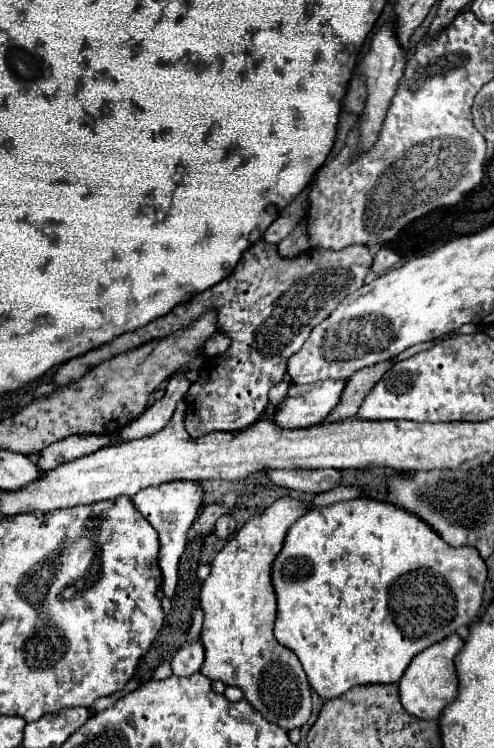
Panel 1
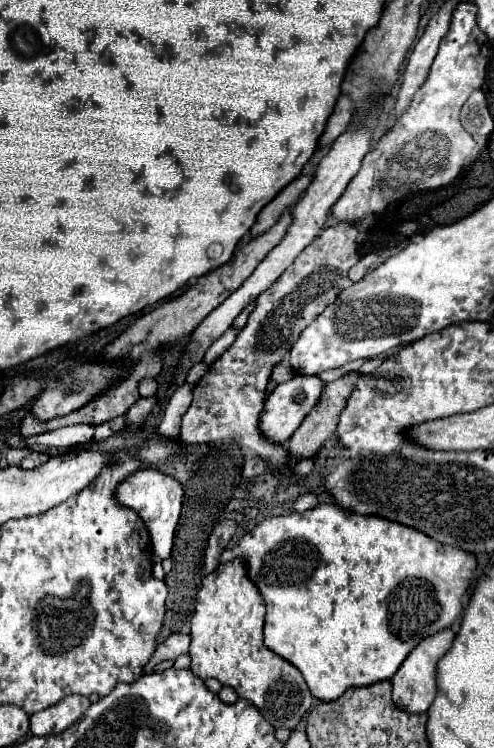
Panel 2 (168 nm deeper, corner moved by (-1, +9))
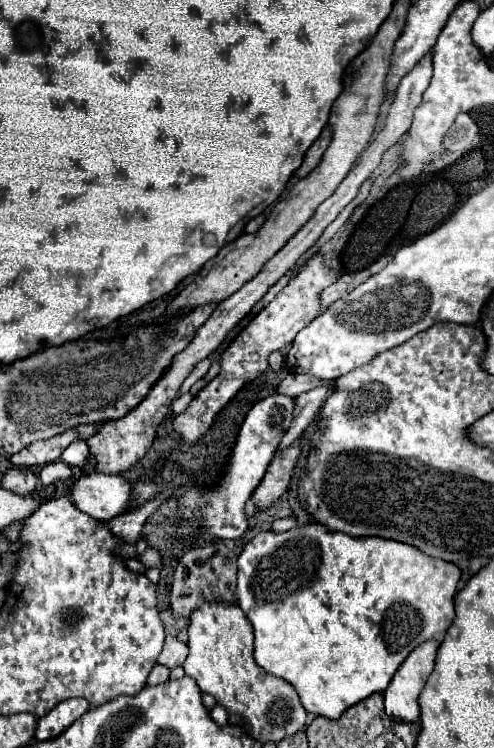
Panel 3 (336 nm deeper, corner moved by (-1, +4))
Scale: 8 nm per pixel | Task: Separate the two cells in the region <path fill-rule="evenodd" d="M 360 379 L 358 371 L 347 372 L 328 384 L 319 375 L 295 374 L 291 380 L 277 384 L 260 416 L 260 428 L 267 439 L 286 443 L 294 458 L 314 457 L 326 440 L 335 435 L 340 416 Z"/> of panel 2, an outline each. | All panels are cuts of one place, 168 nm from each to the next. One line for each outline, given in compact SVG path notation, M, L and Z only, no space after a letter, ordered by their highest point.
M351 371L326 384L323 396L318 400L316 407L304 418L302 424L292 434L292 437L286 440L286 447L294 458L314 457L326 440L335 435L342 411L344 411L344 407L348 403L348 398L350 398L358 383L358 379L360 379L358 371Z
M295 374L291 380L283 384L277 384L268 399L265 399L264 408L260 416L260 428L267 439L274 442L286 443L292 437L294 431L309 412L316 407L318 400L323 396L326 383L320 379L319 375Z

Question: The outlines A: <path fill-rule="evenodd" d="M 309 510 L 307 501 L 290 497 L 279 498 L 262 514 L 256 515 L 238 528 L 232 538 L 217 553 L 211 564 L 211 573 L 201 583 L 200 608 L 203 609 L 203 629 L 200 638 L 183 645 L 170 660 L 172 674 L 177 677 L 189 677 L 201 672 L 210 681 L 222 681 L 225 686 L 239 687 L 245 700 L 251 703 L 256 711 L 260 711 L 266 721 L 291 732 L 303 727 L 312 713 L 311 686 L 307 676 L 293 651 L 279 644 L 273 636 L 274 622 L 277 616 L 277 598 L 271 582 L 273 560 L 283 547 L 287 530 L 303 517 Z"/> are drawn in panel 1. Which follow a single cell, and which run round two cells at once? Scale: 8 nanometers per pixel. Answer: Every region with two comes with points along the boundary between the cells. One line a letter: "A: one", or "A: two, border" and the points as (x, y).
A: two, border (200, 639), (204, 654), (200, 671)

